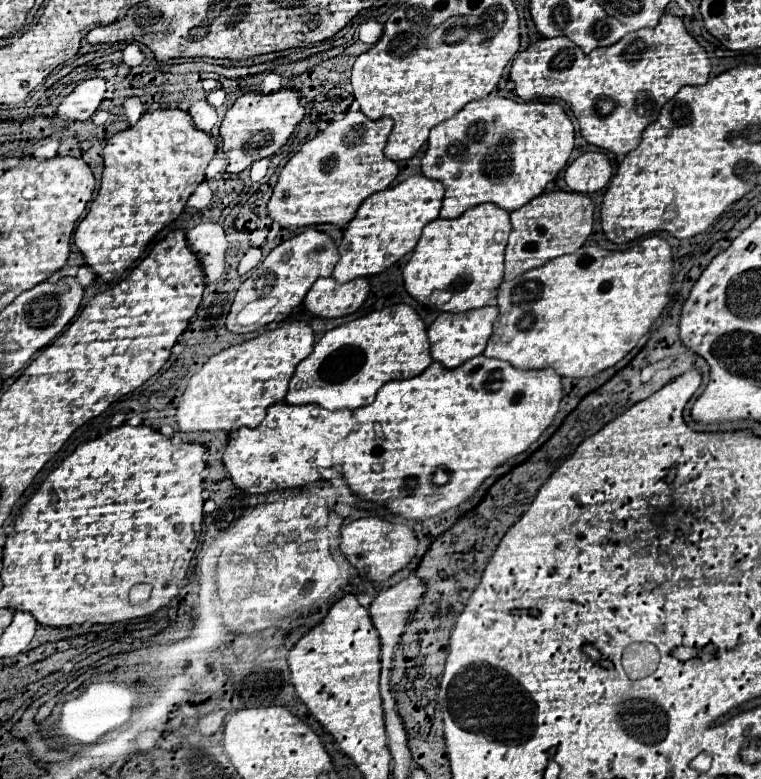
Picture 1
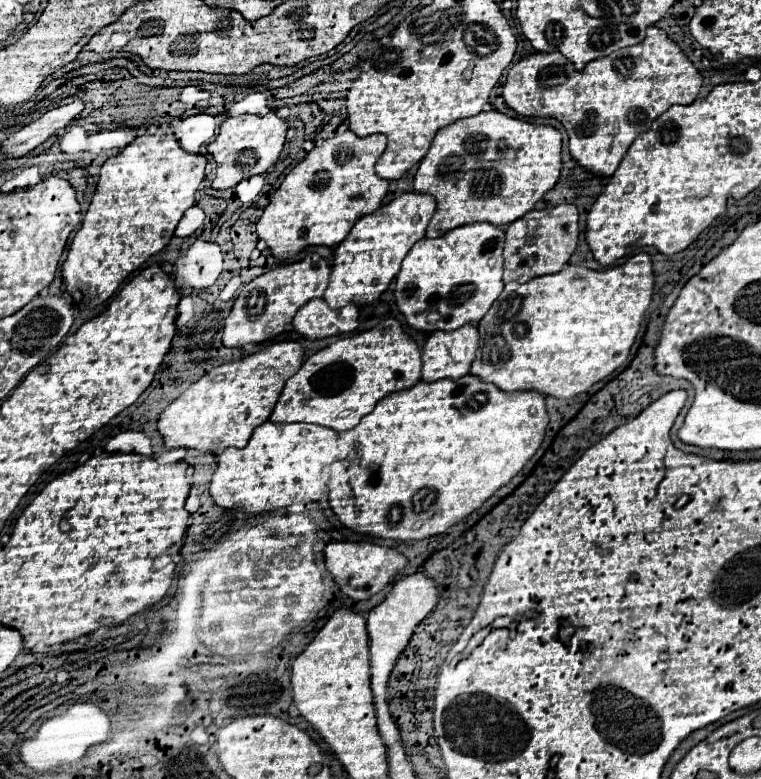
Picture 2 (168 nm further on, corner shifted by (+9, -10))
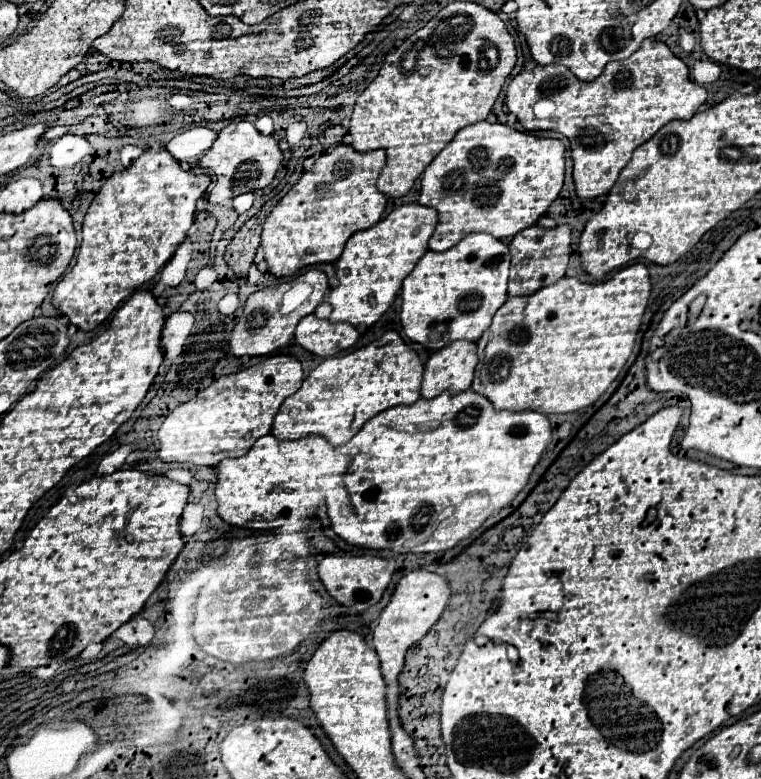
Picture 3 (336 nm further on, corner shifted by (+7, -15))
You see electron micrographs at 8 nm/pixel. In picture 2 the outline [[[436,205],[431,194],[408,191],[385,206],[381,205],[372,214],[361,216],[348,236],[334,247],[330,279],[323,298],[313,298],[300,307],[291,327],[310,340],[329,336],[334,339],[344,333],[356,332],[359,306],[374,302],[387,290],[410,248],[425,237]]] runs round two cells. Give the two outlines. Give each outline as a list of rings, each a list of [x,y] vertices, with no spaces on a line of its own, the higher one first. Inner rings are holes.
[[[408,191],[372,214],[361,216],[348,236],[334,247],[330,279],[323,296],[328,306],[339,309],[347,305],[366,305],[378,299],[397,276],[410,248],[425,237],[436,205],[431,194]]]
[[[313,298],[306,302],[291,322],[303,338],[310,340],[324,339],[331,336],[333,339],[356,332],[358,327],[359,305],[347,305],[333,309],[323,298]]]

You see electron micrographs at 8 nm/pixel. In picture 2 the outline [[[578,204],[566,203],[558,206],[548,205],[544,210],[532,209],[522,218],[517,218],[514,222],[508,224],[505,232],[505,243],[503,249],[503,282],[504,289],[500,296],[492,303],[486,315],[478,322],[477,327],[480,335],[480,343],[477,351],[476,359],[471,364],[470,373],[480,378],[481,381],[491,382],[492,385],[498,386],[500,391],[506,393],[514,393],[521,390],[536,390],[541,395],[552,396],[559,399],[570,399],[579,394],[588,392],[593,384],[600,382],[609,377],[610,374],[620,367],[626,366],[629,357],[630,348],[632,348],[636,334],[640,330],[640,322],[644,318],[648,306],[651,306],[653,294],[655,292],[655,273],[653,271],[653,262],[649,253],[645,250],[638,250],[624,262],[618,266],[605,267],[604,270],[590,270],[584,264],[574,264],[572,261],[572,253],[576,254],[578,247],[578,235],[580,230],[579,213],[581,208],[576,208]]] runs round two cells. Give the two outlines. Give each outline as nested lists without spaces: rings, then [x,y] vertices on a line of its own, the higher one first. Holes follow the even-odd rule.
[[[566,203],[558,206],[548,205],[544,210],[532,209],[522,218],[517,218],[514,222],[508,224],[505,232],[505,243],[503,249],[503,282],[509,284],[510,281],[526,283],[532,278],[554,274],[559,272],[566,263],[572,262],[572,253],[576,254],[578,247],[578,235],[580,230],[579,213],[581,208],[576,208],[578,204]]]
[[[638,250],[624,262],[618,266],[605,267],[604,270],[590,270],[584,264],[574,264],[575,261],[566,263],[559,272],[547,274],[532,278],[526,283],[510,281],[504,285],[504,289],[500,296],[492,303],[486,315],[478,322],[477,327],[480,335],[480,343],[477,351],[476,359],[471,364],[470,373],[480,378],[481,381],[491,382],[492,385],[498,386],[500,391],[506,393],[514,393],[521,390],[536,390],[541,395],[552,396],[559,399],[570,399],[579,394],[588,392],[593,384],[600,382],[609,377],[610,374],[620,367],[626,366],[629,357],[630,348],[632,348],[636,334],[640,330],[640,322],[644,318],[648,306],[651,306],[653,294],[655,292],[655,273],[653,271],[653,262],[649,253],[645,250]]]

